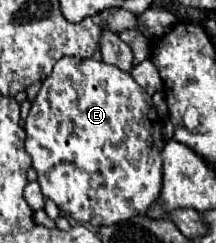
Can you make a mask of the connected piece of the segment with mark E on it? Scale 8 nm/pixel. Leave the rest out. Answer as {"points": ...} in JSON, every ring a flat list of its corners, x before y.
{"points":[[72,56,60,58,56,62,50,78,46,78,42,82,42,88,40,88,36,100,32,102,30,114,26,118,24,130,26,130,26,152,32,158,32,168,38,174,38,184,42,188,42,194,46,198,50,198,60,208,60,212,66,214,66,216,70,216,72,220,76,220,80,224,92,224,92,226,112,226,112,224,126,222,132,216,148,214,150,206,154,206,158,202,160,192,162,192,162,158,160,158,160,152,162,152,162,146,164,146,162,120,156,114,156,108,152,104,152,98,130,76,130,72,118,70,116,66,110,66,110,64,106,64,102,60,94,60,94,58,72,58]]}

